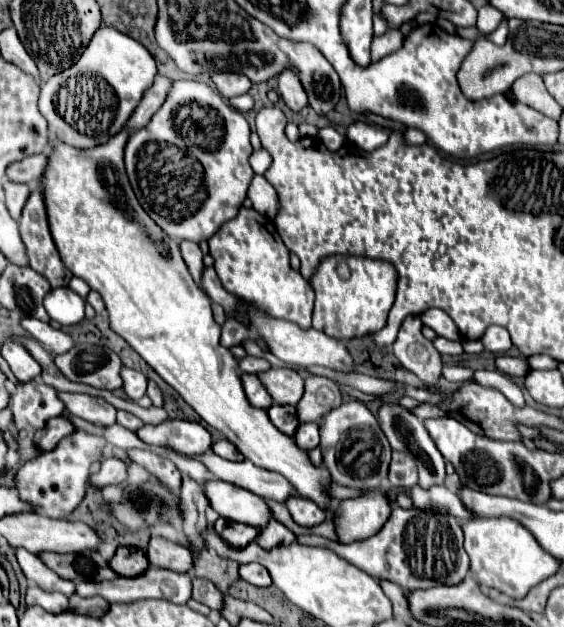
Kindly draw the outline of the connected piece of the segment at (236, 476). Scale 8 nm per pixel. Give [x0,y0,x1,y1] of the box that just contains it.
[193,451,295,501]

